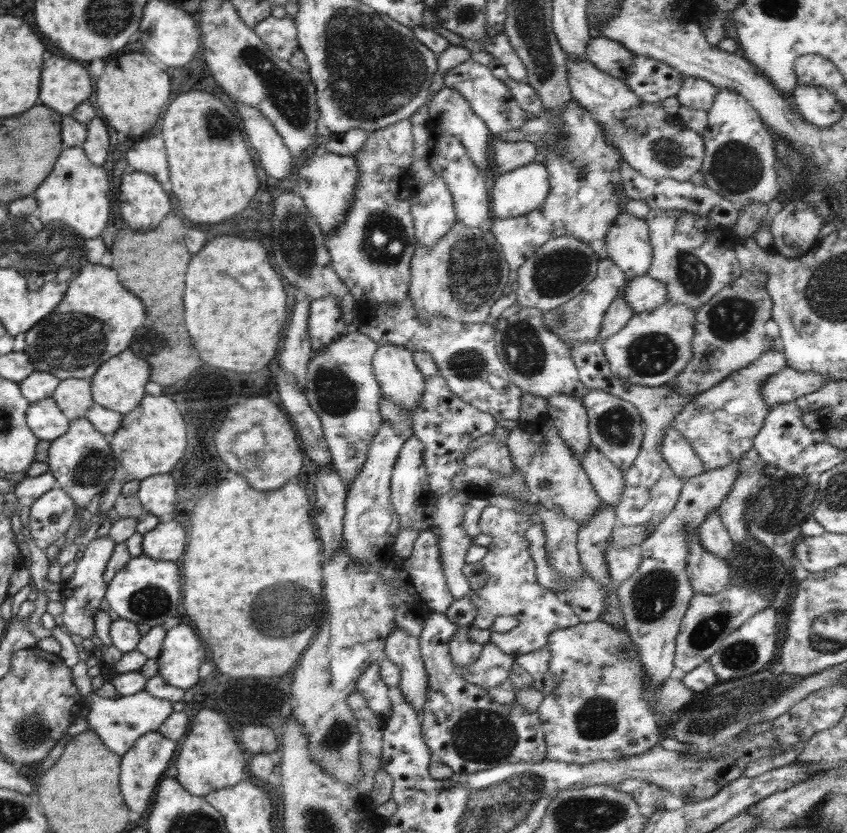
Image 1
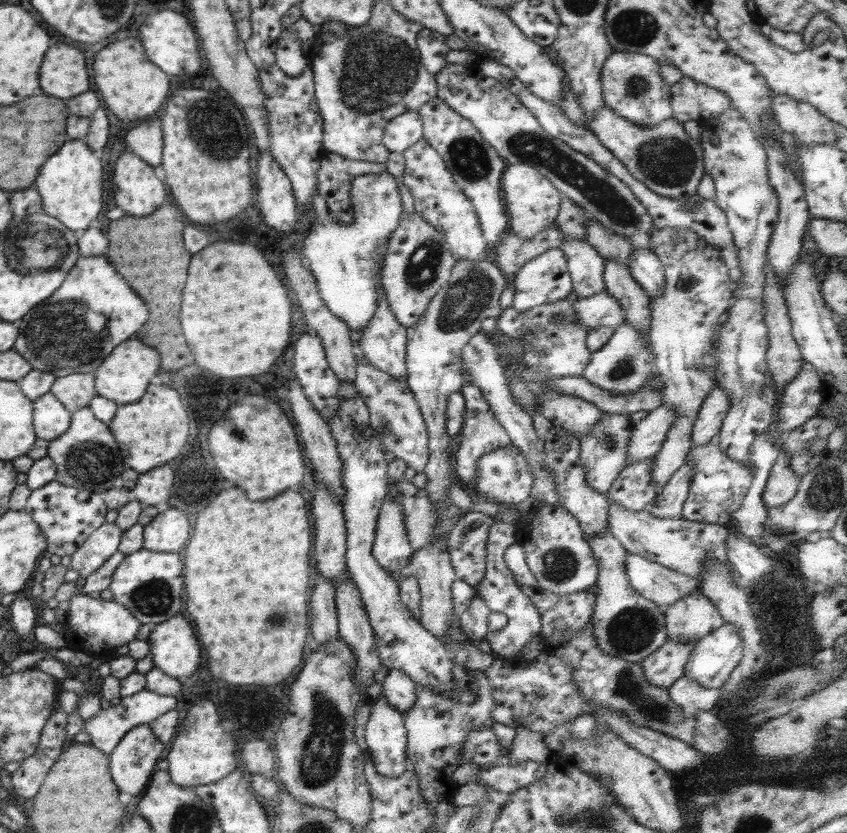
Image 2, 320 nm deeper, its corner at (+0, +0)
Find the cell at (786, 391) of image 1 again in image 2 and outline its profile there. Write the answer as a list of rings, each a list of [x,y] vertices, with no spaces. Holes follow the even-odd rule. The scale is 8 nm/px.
[[[716,384],[716,387],[704,399],[693,425],[691,434],[693,446],[704,446],[716,440],[717,434],[722,430],[722,422],[732,406],[729,396],[720,385]]]

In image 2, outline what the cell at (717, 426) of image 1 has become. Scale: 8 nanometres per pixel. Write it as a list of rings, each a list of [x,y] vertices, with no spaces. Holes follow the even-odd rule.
[[[663,405],[652,410],[644,420],[640,420],[631,430],[626,467],[631,462],[642,462],[658,454],[674,420],[676,420],[676,409]]]

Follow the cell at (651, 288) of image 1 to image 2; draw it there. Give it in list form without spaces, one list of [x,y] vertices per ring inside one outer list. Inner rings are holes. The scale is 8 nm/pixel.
[[[607,290],[573,302],[577,322],[589,331],[601,326],[618,327],[625,322],[620,303]]]

